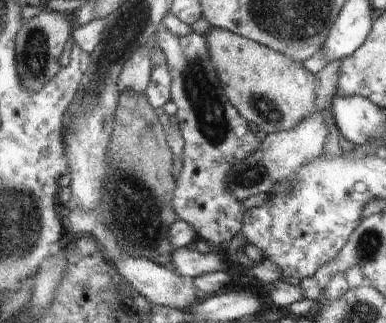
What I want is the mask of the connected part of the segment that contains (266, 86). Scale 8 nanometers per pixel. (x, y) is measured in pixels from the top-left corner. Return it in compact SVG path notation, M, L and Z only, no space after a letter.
M207 27L204 30L208 51L218 79L223 85L228 101L239 111L249 124L255 124L257 130L265 134L292 129L305 115L317 111L316 78L300 61L294 61L284 54L267 48L247 37L219 27Z

